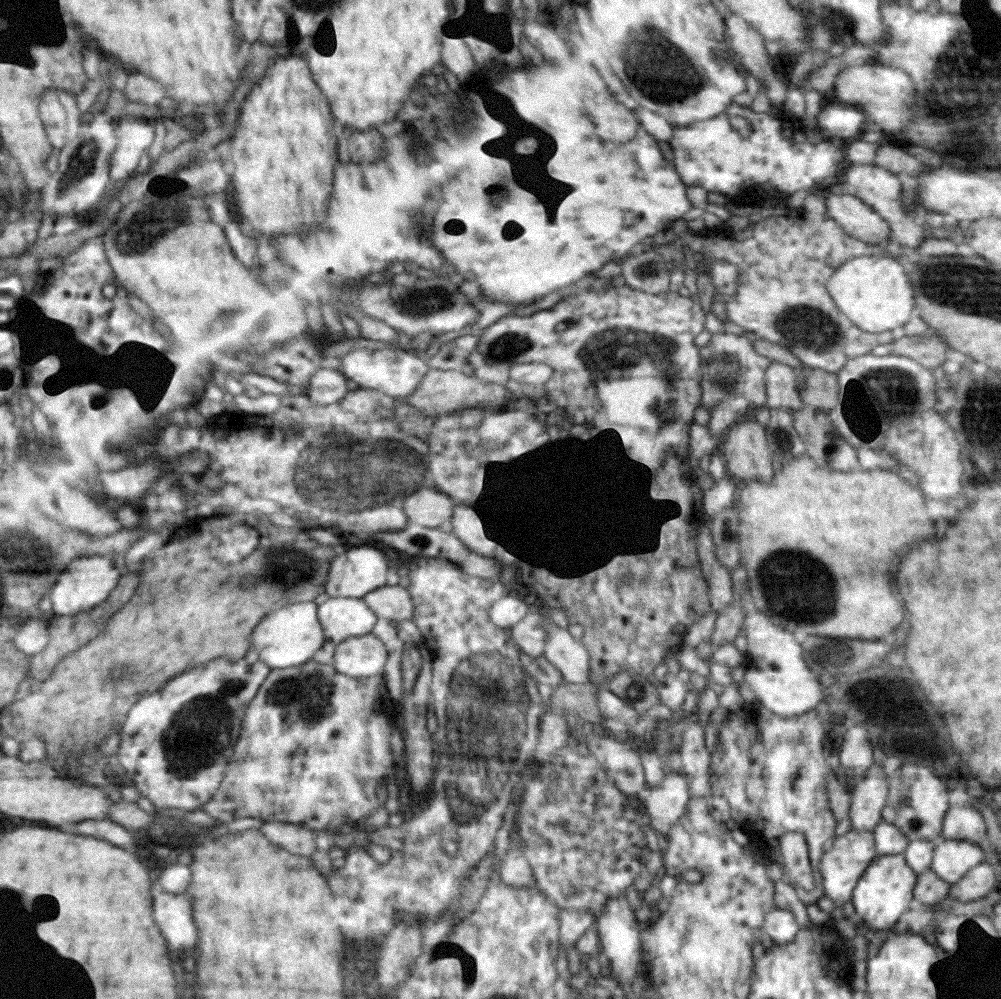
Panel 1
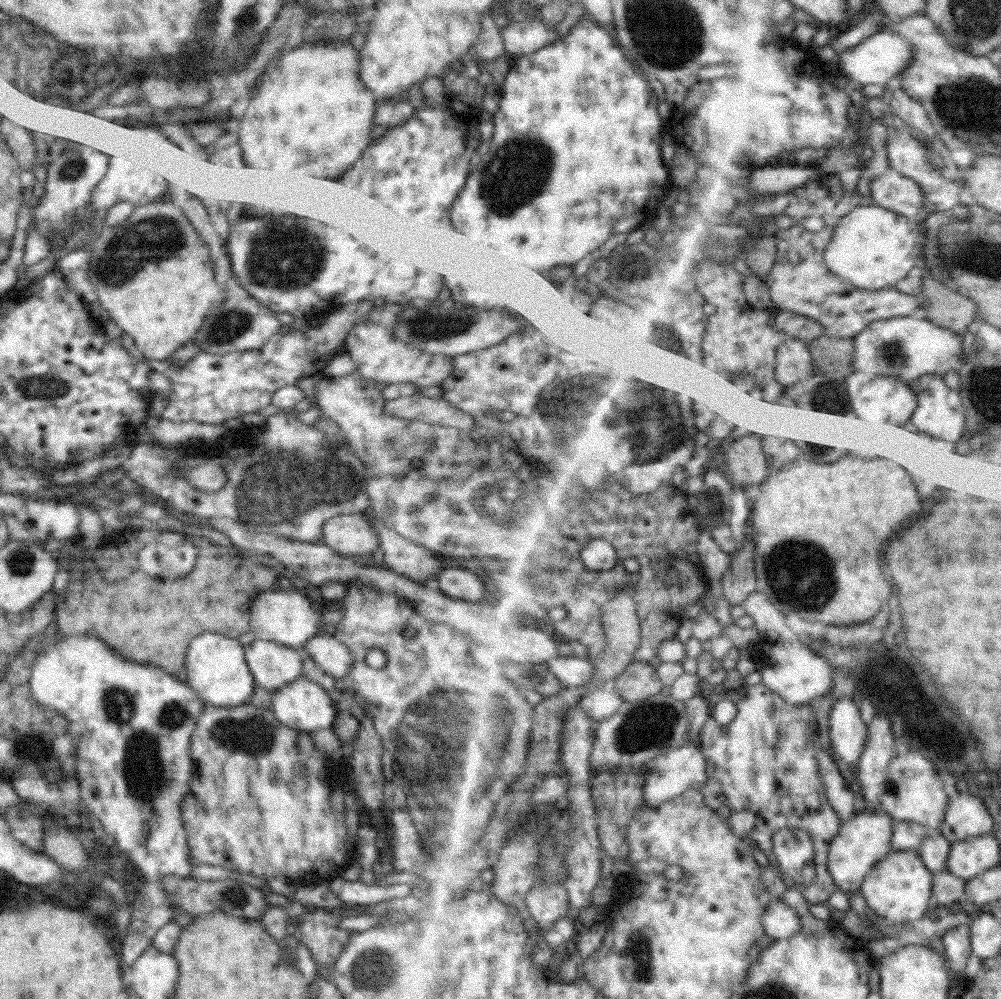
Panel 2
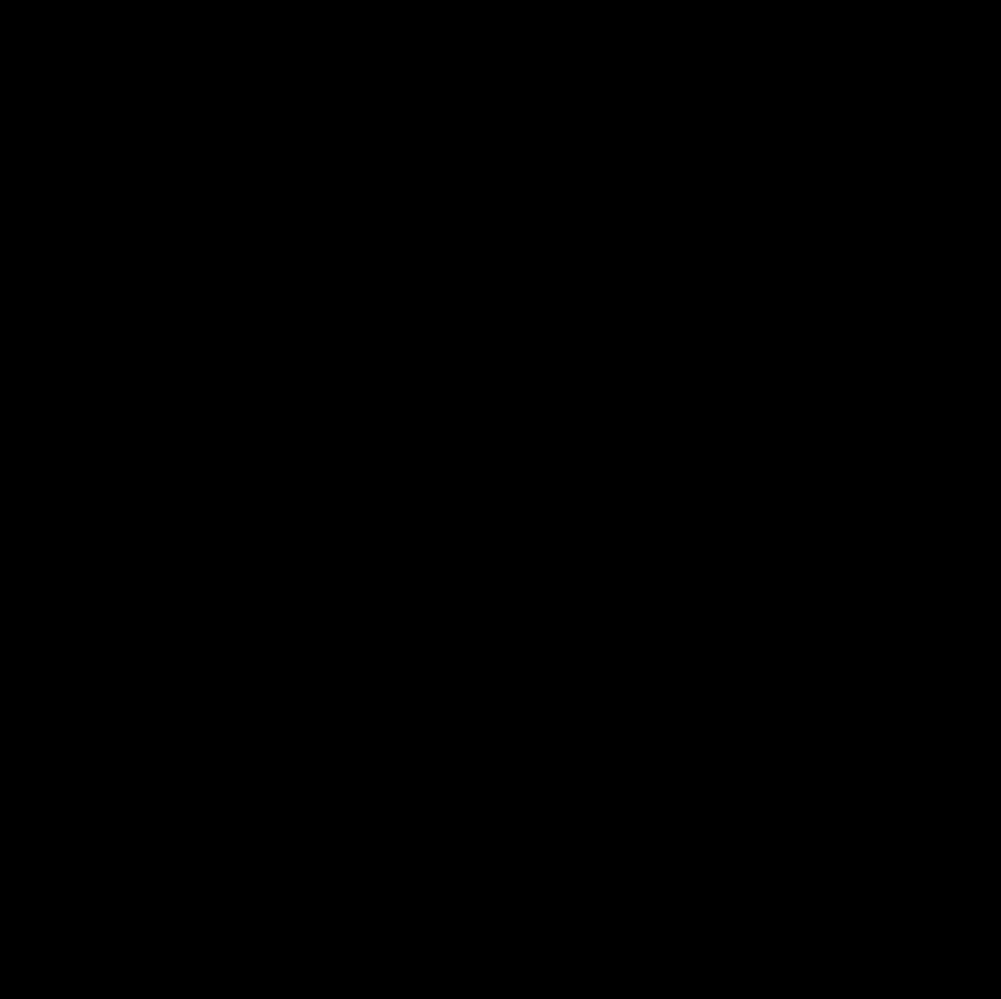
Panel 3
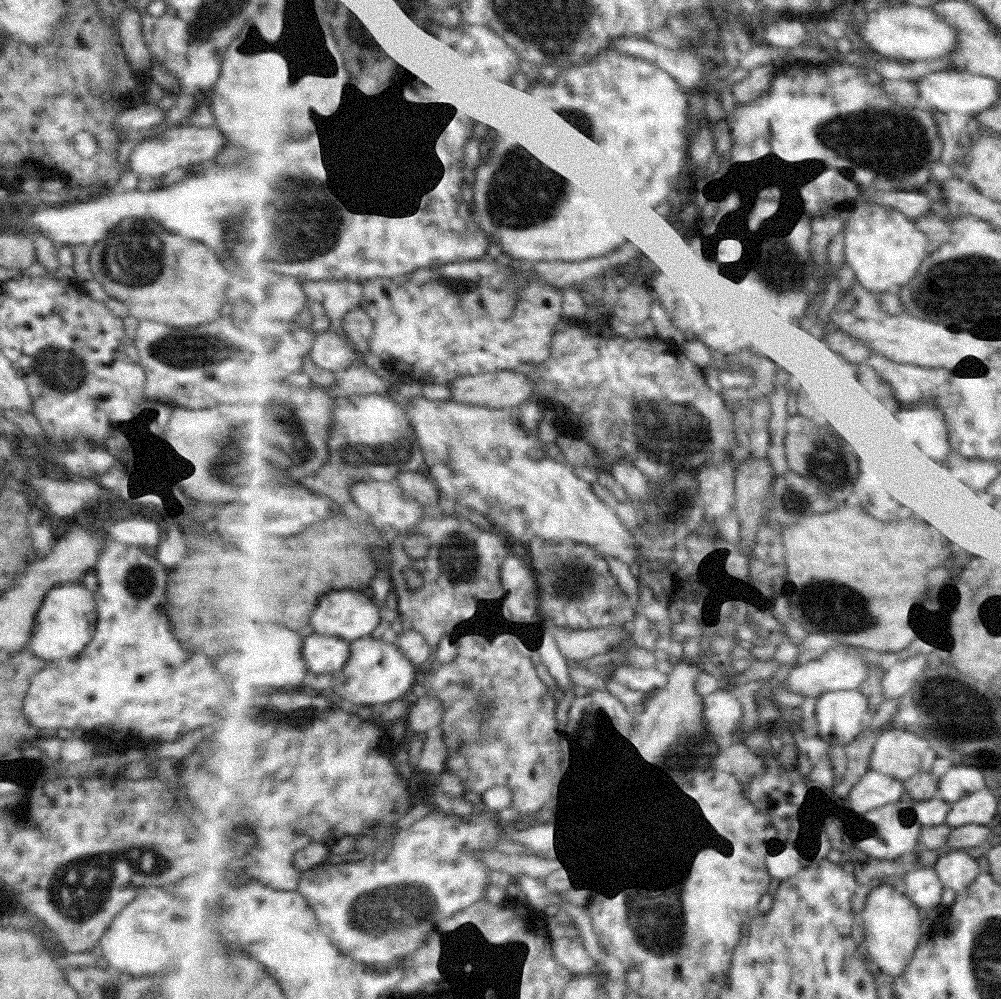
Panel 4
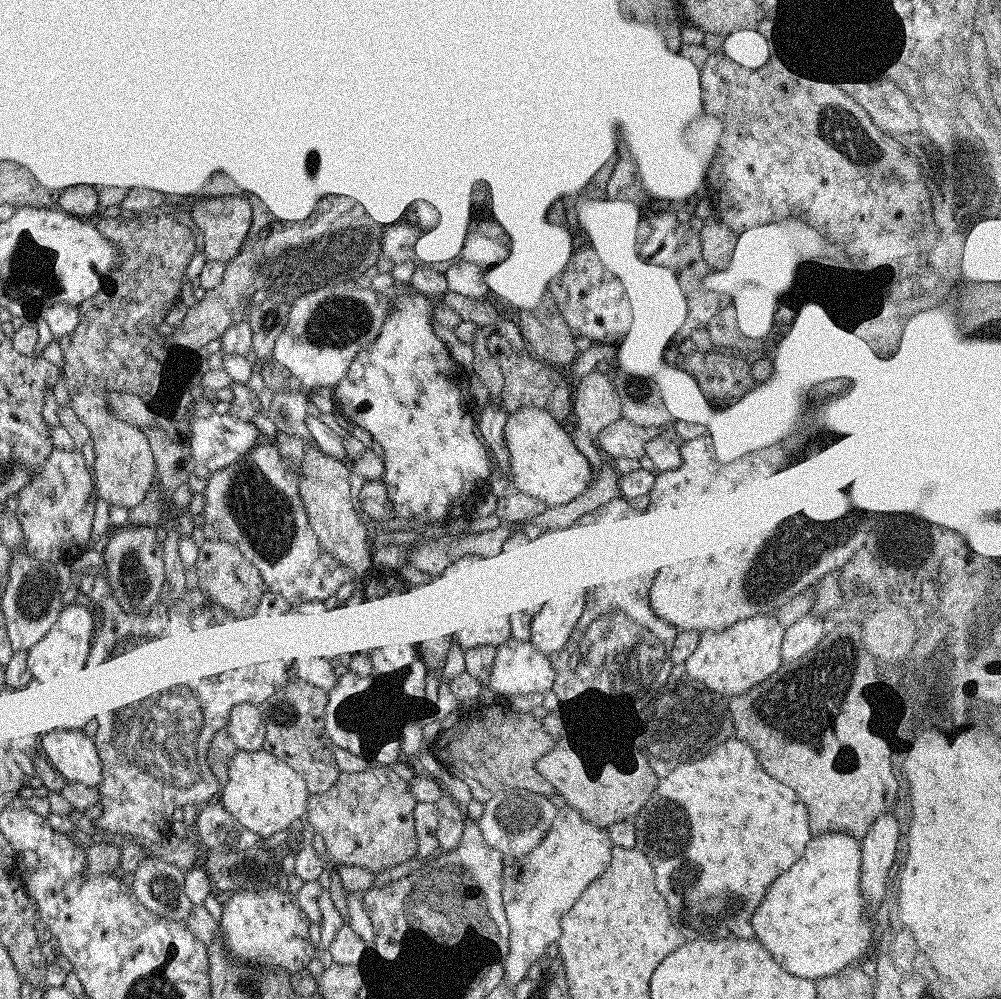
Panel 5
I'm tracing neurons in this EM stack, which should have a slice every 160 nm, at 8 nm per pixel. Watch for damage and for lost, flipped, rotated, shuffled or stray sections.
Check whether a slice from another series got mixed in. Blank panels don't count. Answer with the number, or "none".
5

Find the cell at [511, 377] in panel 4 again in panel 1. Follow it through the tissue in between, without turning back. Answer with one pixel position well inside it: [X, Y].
[439, 392]

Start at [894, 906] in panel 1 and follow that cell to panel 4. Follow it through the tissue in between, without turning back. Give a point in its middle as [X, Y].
[889, 830]

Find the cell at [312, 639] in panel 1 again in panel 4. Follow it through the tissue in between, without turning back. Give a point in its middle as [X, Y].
[262, 656]

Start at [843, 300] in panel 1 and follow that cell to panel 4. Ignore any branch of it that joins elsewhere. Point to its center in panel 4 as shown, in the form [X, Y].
[883, 244]

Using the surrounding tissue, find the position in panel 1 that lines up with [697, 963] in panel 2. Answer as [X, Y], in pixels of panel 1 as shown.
[711, 960]

